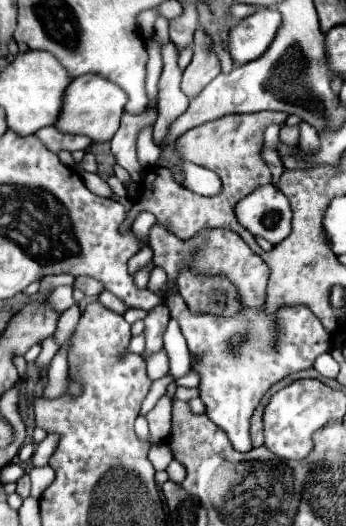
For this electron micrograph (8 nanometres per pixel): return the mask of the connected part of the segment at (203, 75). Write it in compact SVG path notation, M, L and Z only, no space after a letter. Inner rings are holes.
M196 30L194 34L194 58L182 74L180 90L188 98L196 98L202 88L220 72L220 62L212 52L212 40L204 30Z

